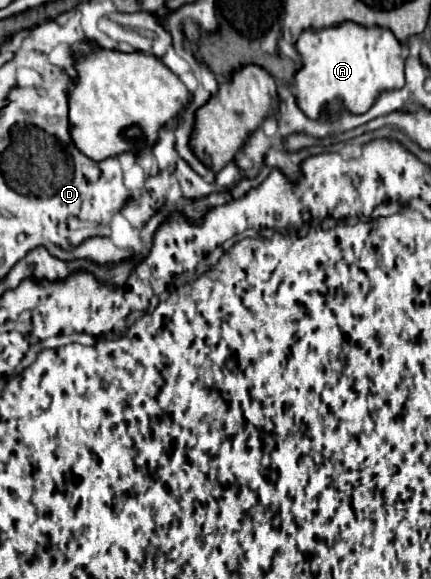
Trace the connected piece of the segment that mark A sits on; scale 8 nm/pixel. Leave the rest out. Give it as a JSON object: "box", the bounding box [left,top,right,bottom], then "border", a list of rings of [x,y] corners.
{"box":[292,21,404,119],"border":[[[344,21],[334,27],[324,27],[324,29],[306,29],[296,41],[296,53],[300,57],[302,67],[294,73],[292,87],[294,87],[294,99],[296,105],[310,117],[318,119],[320,111],[336,97],[344,101],[344,107],[350,113],[366,113],[376,97],[382,91],[388,89],[400,89],[404,87],[404,47],[402,43],[392,35],[392,31],[384,27],[362,27],[352,21]]]}

